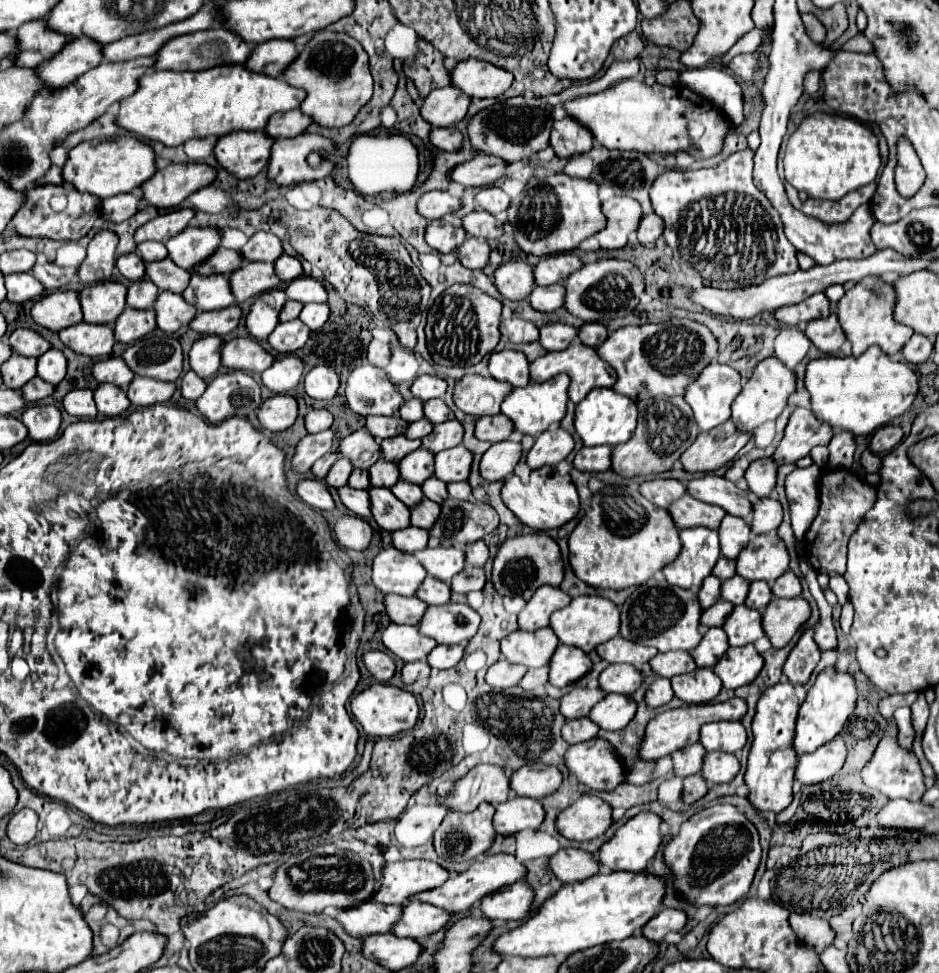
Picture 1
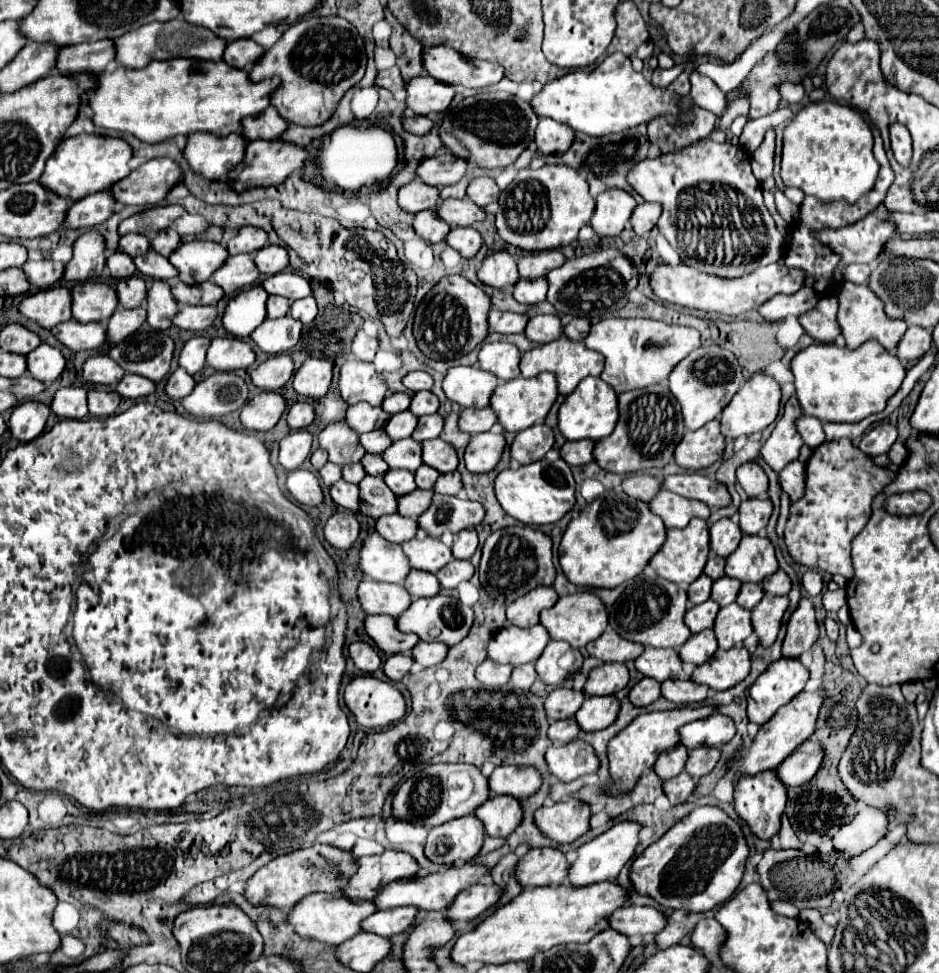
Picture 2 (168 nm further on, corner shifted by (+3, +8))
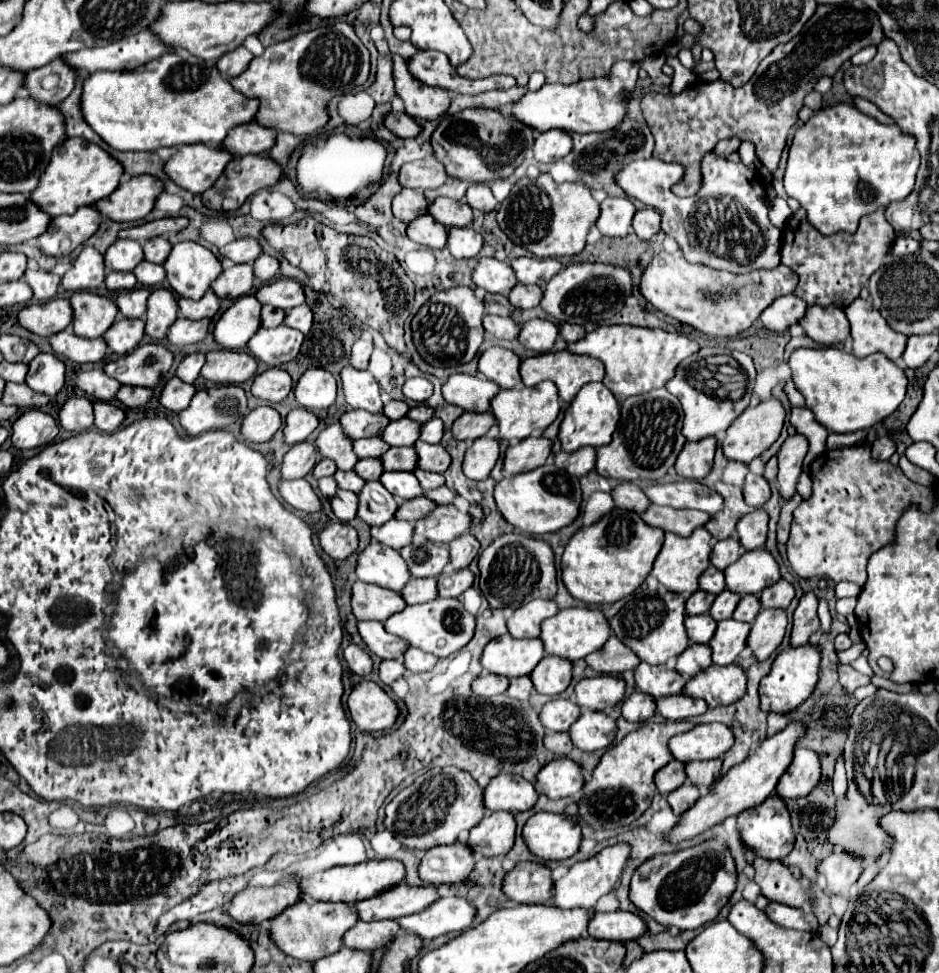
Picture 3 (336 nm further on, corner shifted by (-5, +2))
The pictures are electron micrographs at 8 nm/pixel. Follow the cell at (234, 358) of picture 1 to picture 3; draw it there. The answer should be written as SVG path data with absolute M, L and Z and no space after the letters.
M214 350L206 354L202 376L216 384L242 384L256 374L258 362L246 352Z

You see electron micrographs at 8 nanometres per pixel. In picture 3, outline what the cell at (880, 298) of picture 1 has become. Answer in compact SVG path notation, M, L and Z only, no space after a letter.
M856 298L848 308L846 316L852 328L852 352L858 358L864 358L874 352L884 352L890 360L902 356L908 336L892 332L886 320L872 308L870 300Z

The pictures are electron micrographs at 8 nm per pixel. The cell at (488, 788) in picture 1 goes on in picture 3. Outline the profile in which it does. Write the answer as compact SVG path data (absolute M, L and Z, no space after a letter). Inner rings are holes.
M430 768L418 776L412 786L404 788L386 806L386 828L402 842L402 846L412 850L430 850L440 844L452 844L470 828L474 828L486 816L484 790L478 782L464 770ZM450 780L454 782L454 798L450 800Z

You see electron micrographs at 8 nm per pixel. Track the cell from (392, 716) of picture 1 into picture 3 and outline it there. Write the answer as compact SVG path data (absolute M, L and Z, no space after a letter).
M370 680L354 686L348 698L348 710L354 724L362 732L390 730L400 716L398 704L376 682Z

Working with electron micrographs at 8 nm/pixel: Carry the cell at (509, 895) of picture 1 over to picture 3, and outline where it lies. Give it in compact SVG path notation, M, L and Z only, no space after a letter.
M442 898L428 906L424 912L402 916L396 922L406 932L414 932L424 940L432 940L436 936L448 932L462 932L470 928L476 916L476 908L466 898Z

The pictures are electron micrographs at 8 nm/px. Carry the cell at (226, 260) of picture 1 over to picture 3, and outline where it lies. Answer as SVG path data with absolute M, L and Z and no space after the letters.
M180 242L174 244L164 268L170 286L180 296L200 300L216 276L220 276L222 262L198 242Z

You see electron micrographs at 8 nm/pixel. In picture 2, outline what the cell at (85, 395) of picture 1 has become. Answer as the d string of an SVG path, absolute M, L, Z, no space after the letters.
M68 386L68 388L60 388L50 404L52 412L58 418L76 418L82 420L88 416L88 406L86 406L86 390L84 388L76 388L76 386Z

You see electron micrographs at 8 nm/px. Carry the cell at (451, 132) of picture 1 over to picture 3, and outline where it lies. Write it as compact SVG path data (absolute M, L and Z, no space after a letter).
M390 112L384 120L384 124L400 138L416 138L422 134L422 124L416 122L414 118L410 118L408 114L398 114L398 112Z

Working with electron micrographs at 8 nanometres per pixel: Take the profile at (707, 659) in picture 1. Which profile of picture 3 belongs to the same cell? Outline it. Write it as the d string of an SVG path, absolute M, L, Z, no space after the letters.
M690 644L676 662L676 670L682 676L696 676L698 672L706 670L712 664L712 654L708 644Z

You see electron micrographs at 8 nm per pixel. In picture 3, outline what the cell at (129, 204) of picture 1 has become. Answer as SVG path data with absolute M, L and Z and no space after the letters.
M96 206L78 208L70 216L56 216L44 236L38 238L40 248L50 256L66 256L96 234L100 220L102 216L96 212Z

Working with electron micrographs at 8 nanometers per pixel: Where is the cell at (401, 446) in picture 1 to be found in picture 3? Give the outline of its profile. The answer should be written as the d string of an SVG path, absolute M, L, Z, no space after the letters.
M372 436L372 438L362 438L362 440L354 440L354 452L358 454L358 458L380 458L390 446L384 444L384 440L380 440L380 436Z

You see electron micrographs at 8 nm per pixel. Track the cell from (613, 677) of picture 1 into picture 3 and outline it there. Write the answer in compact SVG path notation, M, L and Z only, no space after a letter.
M596 676L584 678L576 684L578 706L588 710L608 710L624 700L626 682L618 676Z

